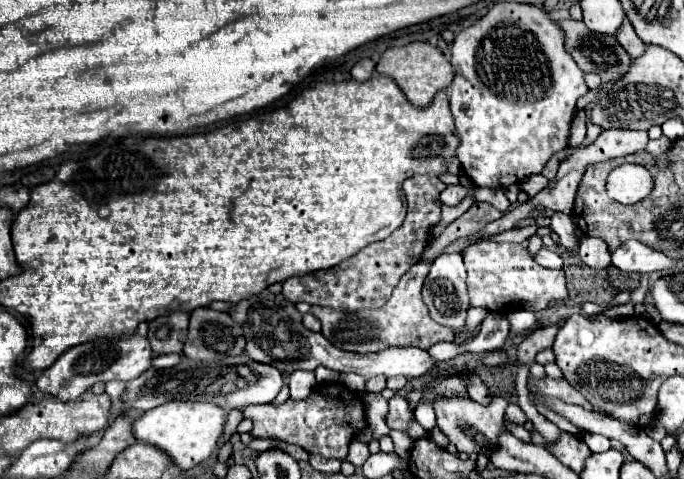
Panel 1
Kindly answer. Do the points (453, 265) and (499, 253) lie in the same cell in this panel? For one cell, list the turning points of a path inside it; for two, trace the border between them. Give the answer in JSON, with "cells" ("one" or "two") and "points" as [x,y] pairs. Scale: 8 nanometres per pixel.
{"cells":"two","points":[[462,253],[464,265],[466,266],[466,289],[468,290],[470,308]]}

